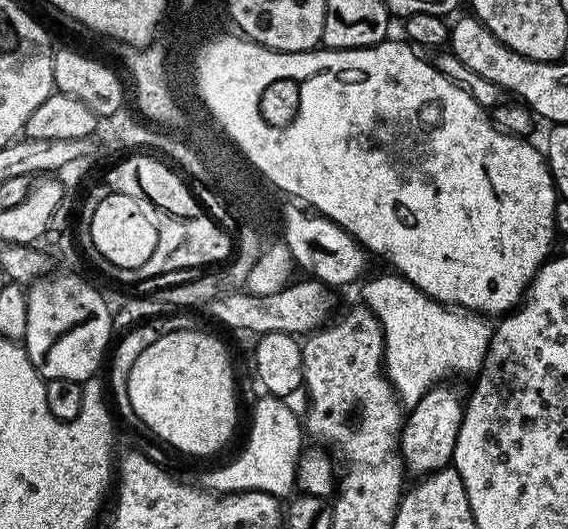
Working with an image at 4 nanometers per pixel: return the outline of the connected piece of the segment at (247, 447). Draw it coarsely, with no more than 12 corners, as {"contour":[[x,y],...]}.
{"contour":[[265,394],[233,463],[202,480],[213,493],[291,496],[306,431]]}

